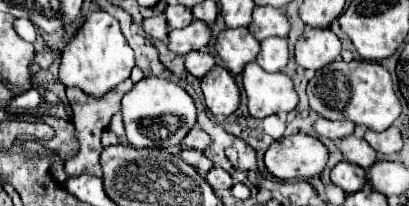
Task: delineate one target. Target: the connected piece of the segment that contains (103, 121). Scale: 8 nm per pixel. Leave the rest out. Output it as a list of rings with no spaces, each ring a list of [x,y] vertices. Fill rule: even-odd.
[[[128,78],[124,80],[122,84],[118,84],[116,88],[112,88],[108,92],[108,96],[100,98],[100,100],[94,100],[90,96],[84,96],[82,90],[76,90],[76,88],[66,88],[66,96],[68,96],[68,102],[70,102],[70,108],[72,108],[72,124],[76,128],[76,136],[78,136],[78,154],[74,154],[70,160],[66,160],[64,164],[64,170],[68,176],[78,176],[78,174],[94,174],[94,176],[102,176],[102,168],[100,168],[100,152],[102,152],[102,144],[100,144],[100,136],[104,132],[104,128],[108,126],[110,118],[120,110],[120,100],[126,92],[130,92],[134,88],[134,82]]]

